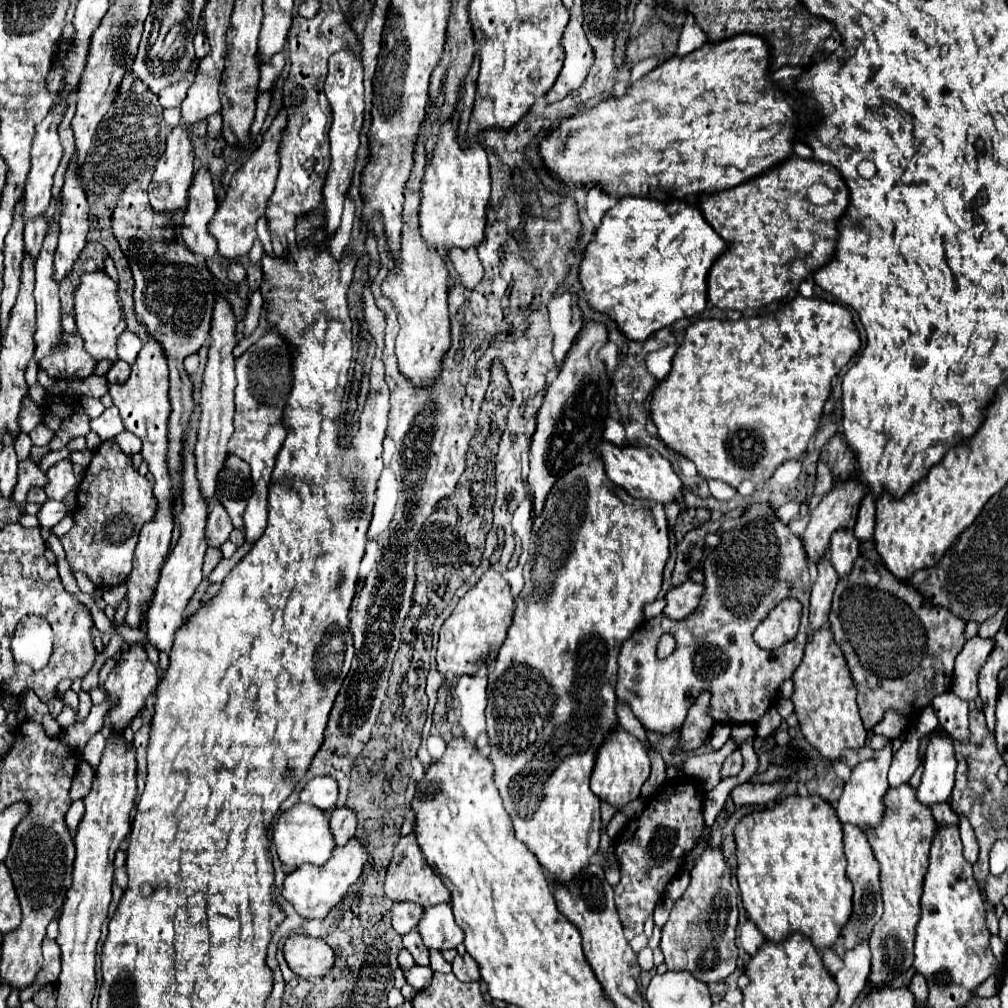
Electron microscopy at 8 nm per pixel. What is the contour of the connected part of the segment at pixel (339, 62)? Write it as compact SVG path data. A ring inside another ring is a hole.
M337 51L329 57L329 75L325 81L325 95L333 107L333 123L329 131L331 141L331 167L325 179L323 189L323 205L325 205L325 219L327 219L327 231L333 233L339 227L343 201L347 195L347 189L351 185L357 149L359 149L359 133L363 125L363 65L361 59L353 51Z

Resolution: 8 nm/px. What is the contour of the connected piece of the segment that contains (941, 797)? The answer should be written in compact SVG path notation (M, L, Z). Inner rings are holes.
M933 731L925 749L925 771L917 787L917 799L925 805L947 801L955 785L955 769L953 739L943 731Z

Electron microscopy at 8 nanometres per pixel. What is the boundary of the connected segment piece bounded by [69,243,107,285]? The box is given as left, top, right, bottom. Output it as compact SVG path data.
M87 243L85 249L81 251L79 259L75 261L73 271L69 273L73 285L79 281L79 277L81 277L83 273L89 273L89 271L93 271L93 269L103 269L103 259L105 259L105 257L107 257L107 251L105 251L103 245L99 245L99 243Z

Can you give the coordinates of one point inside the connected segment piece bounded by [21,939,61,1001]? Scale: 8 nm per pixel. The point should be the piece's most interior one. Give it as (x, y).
(49, 972)

